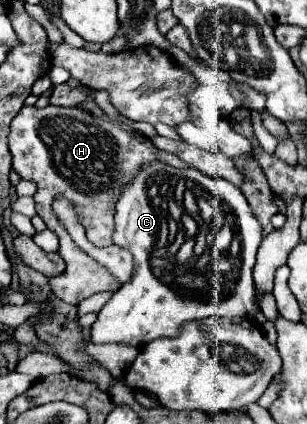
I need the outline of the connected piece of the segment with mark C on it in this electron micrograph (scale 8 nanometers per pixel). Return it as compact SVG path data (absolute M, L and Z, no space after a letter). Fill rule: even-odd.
M163 162L149 164L139 176L123 190L115 214L113 242L131 250L135 258L135 270L129 282L111 296L101 308L97 320L91 324L89 342L93 344L131 344L135 348L149 344L157 338L175 338L185 322L201 320L207 316L257 316L265 322L255 304L253 290L253 266L255 254L261 244L261 228L253 218L253 212L243 192L229 180L211 178L199 170L181 170ZM205 216L213 216L213 222L205 226Z

